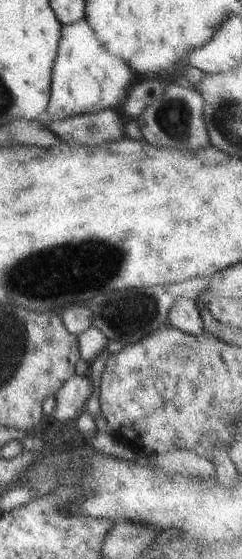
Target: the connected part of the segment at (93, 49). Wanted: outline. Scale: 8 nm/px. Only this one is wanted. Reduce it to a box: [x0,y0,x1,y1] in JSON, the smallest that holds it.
[47,17,136,121]

